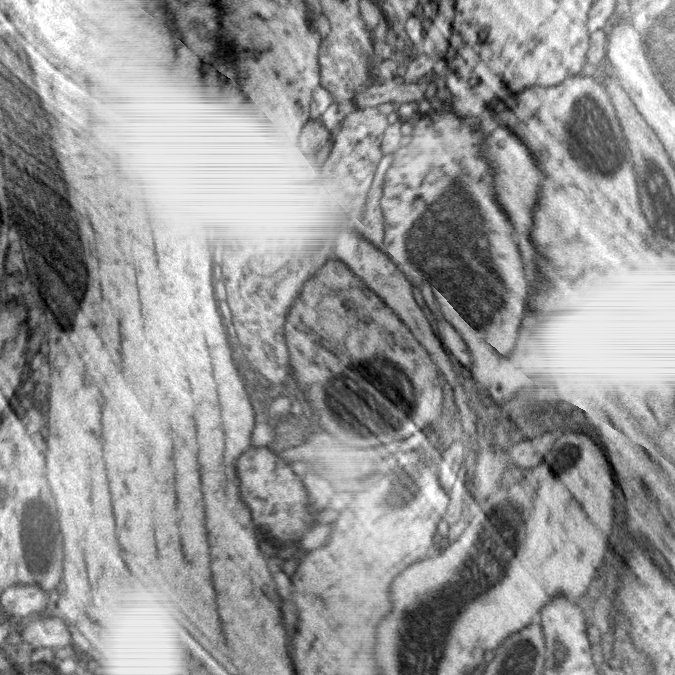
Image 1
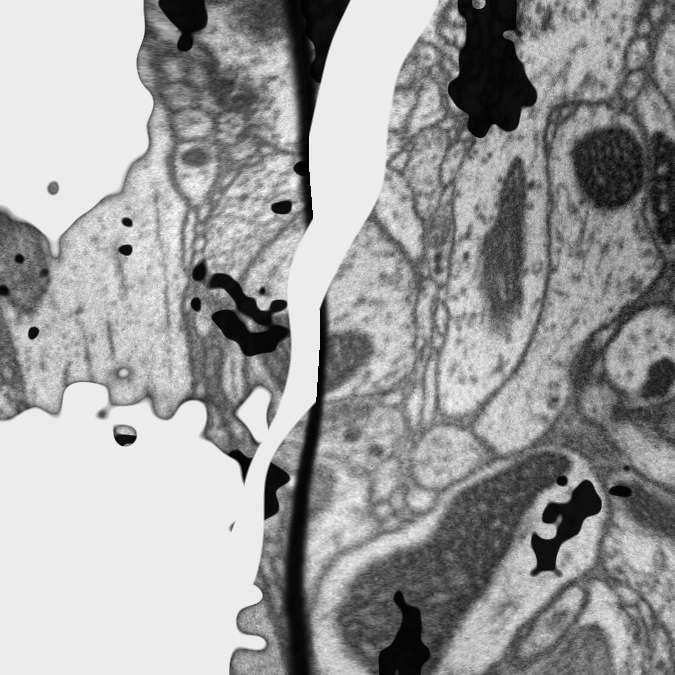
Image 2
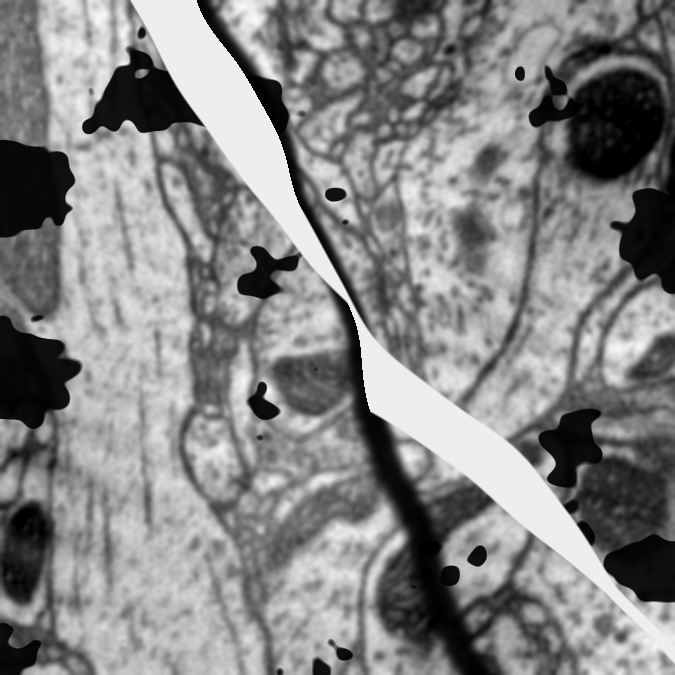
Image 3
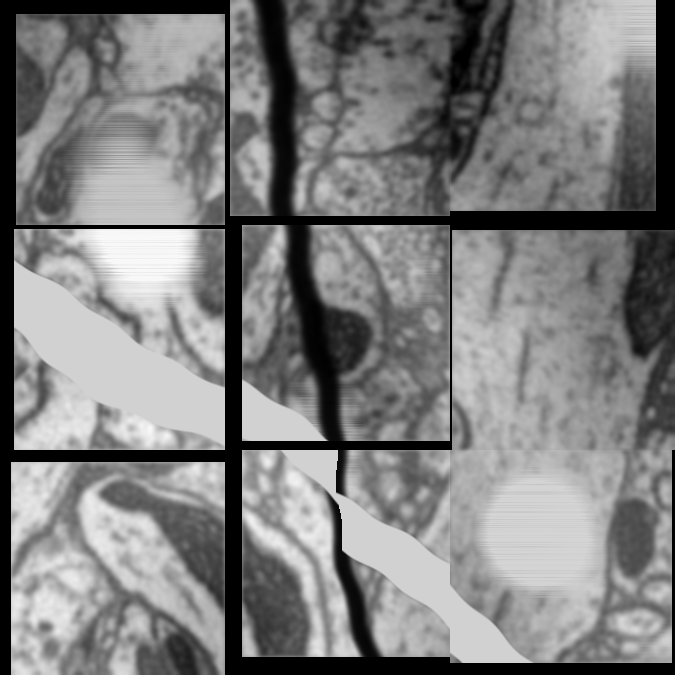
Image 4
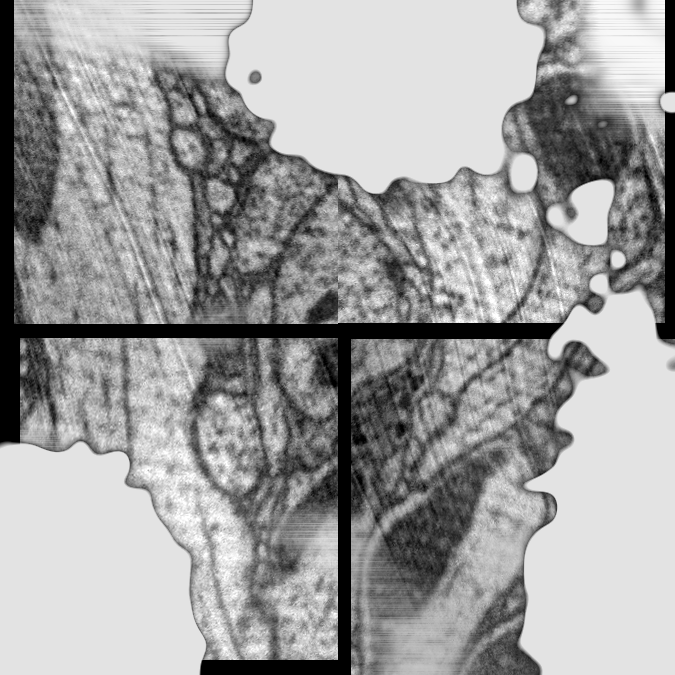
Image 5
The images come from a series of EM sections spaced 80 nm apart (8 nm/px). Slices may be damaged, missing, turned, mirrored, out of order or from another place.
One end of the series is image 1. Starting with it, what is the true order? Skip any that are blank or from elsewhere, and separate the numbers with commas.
1, 4, 2, 3, 5

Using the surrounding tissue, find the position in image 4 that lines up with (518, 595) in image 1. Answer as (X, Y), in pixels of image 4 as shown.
(183, 594)

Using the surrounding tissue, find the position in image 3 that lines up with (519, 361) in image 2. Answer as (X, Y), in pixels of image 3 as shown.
(512, 336)

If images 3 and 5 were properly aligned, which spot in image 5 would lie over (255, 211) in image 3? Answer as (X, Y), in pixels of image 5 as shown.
(279, 171)

